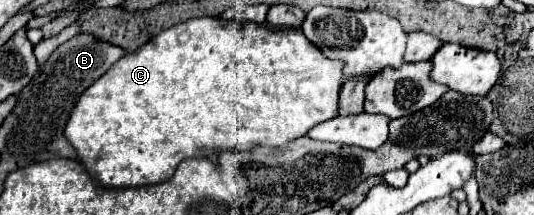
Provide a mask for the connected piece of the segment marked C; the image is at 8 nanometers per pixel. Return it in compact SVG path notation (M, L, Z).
M191 18L183 24L163 30L139 50L125 54L117 60L97 82L93 82L75 102L69 120L65 124L65 138L77 150L77 160L87 168L89 176L103 188L129 188L143 184L157 184L169 180L177 170L179 162L185 158L209 156L213 152L223 150L253 150L255 146L283 146L293 138L305 136L313 126L331 120L337 116L337 94L343 82L341 62L329 60L313 46L299 28L277 28L267 24L251 24L237 20L221 20L221 18Z

